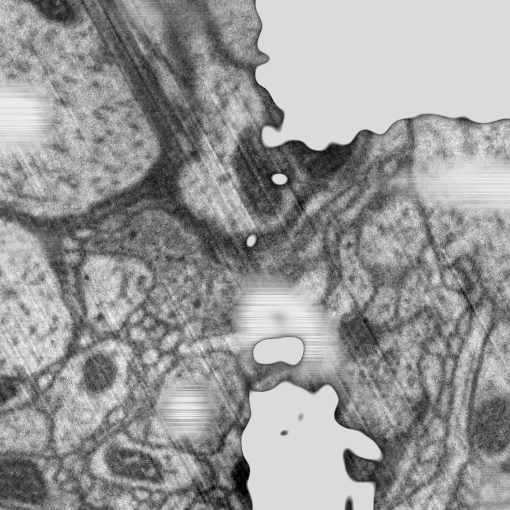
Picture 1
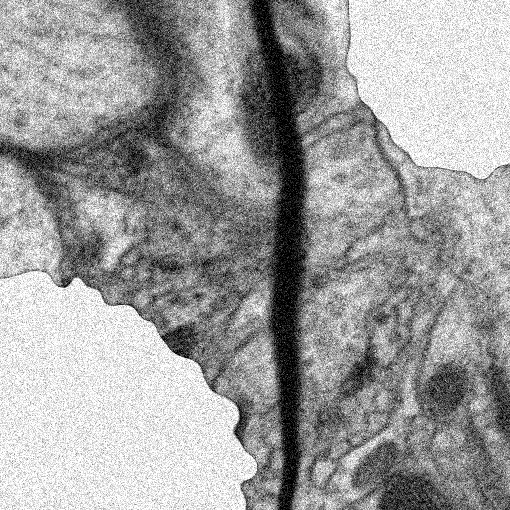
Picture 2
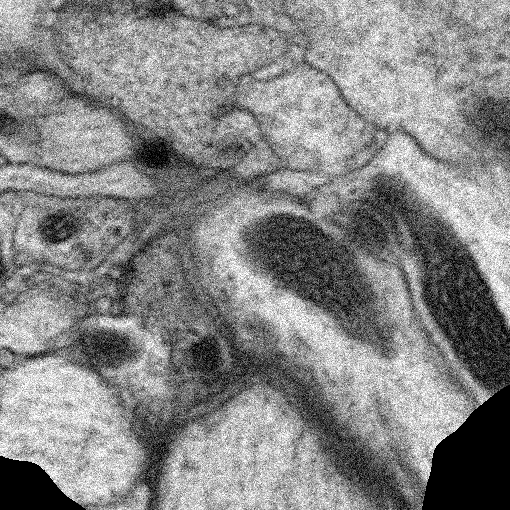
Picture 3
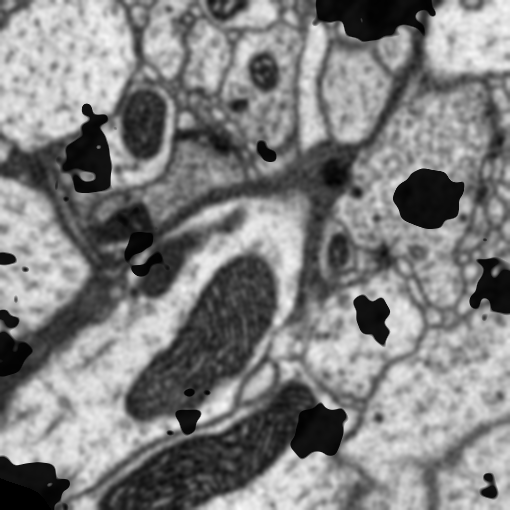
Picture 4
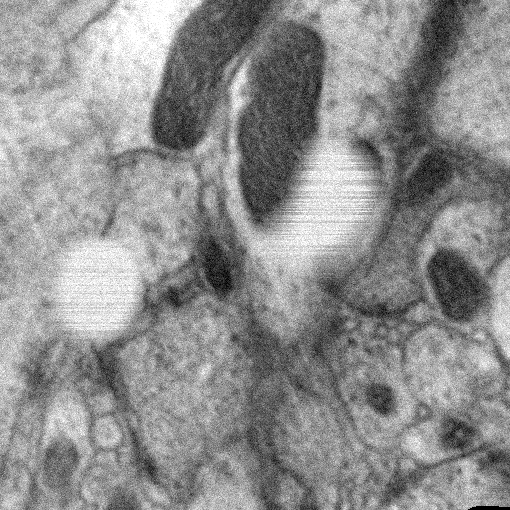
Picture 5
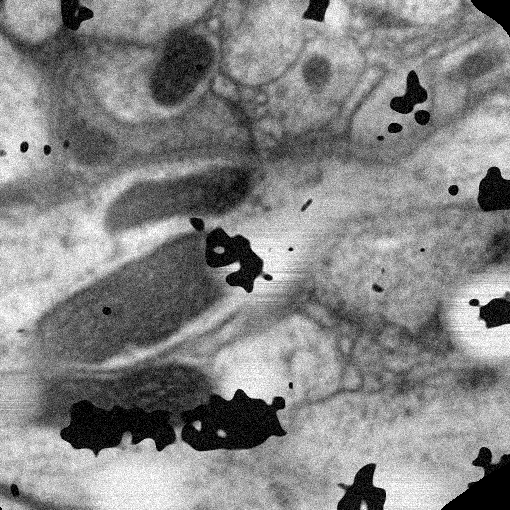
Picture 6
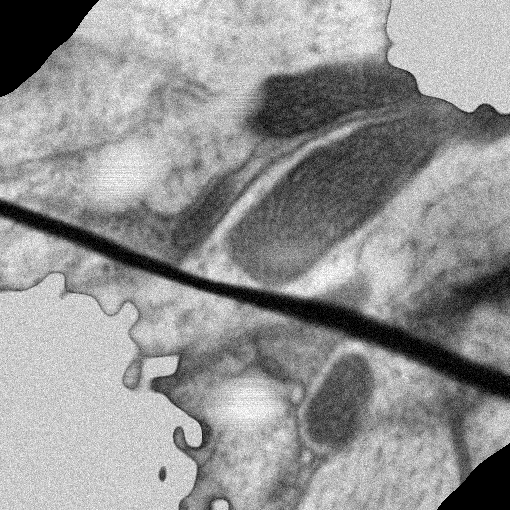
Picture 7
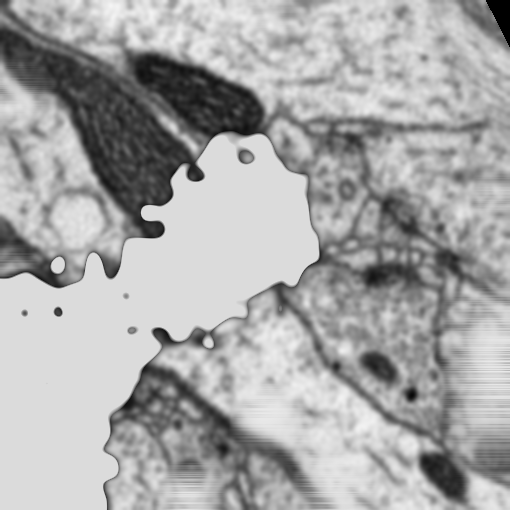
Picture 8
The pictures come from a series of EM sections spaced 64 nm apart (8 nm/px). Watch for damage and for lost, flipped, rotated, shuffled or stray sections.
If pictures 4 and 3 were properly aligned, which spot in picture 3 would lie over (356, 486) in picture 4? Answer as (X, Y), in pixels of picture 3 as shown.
(465, 128)

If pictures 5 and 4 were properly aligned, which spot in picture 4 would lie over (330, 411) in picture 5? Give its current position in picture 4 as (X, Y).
(312, 81)

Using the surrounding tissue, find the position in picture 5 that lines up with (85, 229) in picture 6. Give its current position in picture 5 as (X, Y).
(371, 121)

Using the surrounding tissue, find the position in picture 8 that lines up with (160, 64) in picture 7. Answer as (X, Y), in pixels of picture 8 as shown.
(359, 116)

